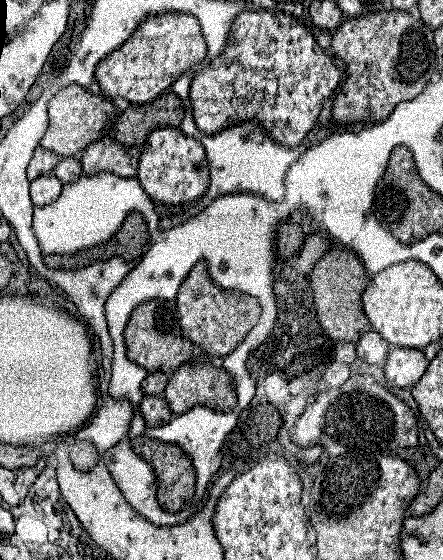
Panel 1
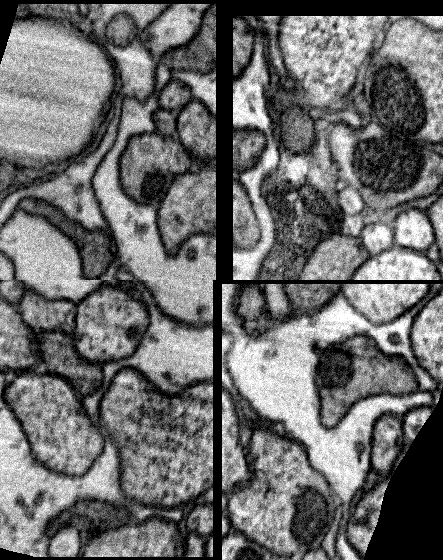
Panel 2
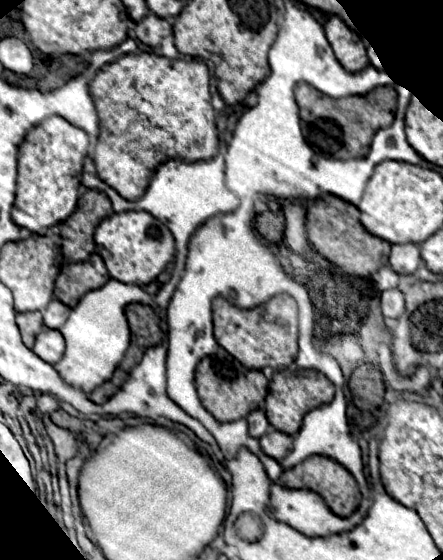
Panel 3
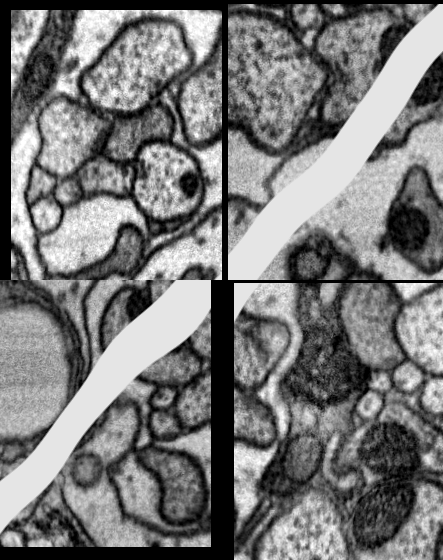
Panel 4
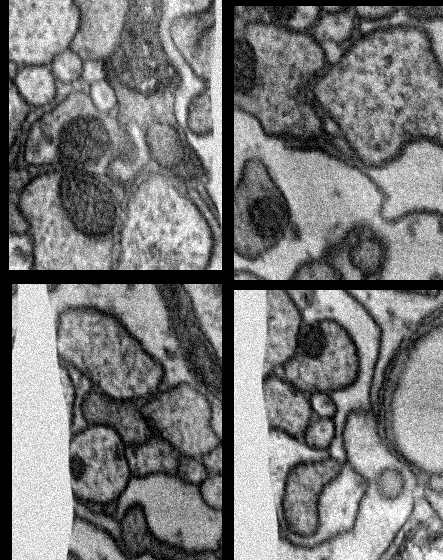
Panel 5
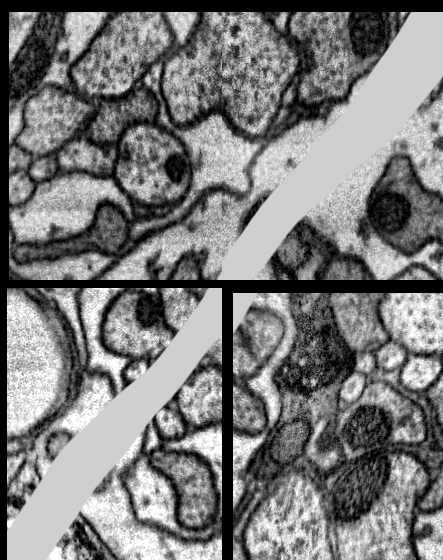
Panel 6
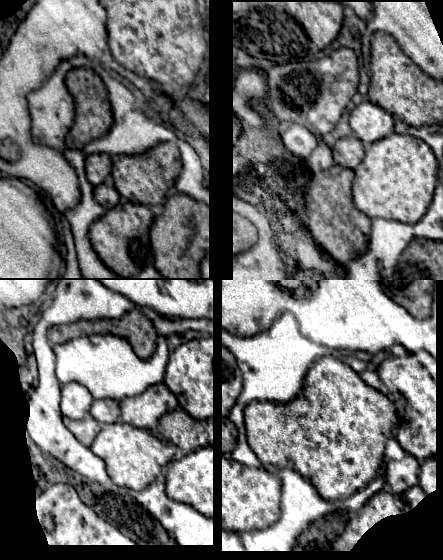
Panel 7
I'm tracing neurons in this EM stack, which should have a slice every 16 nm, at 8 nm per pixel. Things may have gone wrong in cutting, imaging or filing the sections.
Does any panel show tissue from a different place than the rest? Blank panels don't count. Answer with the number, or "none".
none

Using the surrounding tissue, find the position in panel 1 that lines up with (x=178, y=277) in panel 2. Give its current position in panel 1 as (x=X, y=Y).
(x=217, y=240)

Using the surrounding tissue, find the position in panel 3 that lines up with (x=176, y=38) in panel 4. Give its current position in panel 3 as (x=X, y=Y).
(x=63, y=126)

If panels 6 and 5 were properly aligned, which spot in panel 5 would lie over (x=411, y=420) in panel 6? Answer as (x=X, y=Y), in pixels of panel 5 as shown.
(x=40, y=138)

